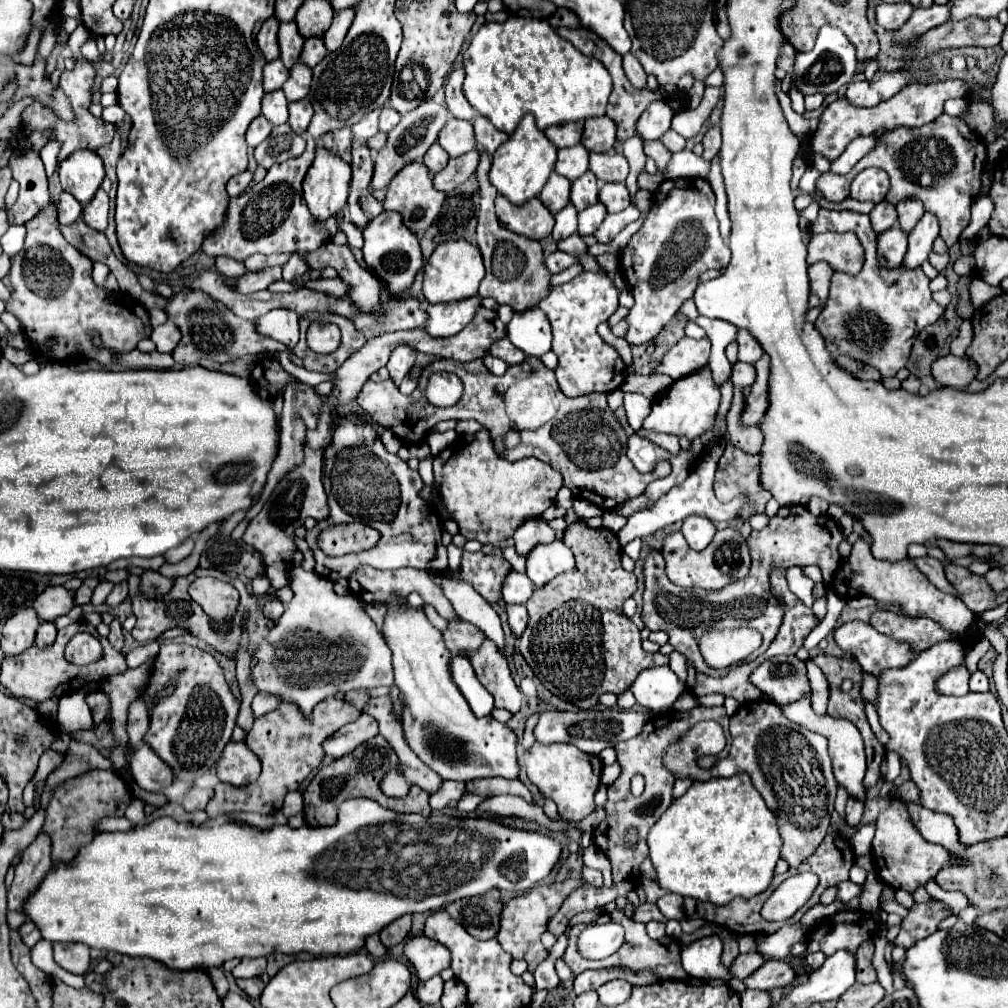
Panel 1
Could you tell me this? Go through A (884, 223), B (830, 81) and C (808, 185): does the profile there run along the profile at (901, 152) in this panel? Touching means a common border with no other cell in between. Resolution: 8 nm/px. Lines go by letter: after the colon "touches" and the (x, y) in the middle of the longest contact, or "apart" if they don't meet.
A: touches (889, 203)
B: apart
C: touches (816, 182)

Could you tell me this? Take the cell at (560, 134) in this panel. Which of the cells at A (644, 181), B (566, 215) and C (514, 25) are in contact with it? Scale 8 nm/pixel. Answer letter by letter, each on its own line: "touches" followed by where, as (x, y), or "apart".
A: apart
B: apart
C: touches (563, 123)

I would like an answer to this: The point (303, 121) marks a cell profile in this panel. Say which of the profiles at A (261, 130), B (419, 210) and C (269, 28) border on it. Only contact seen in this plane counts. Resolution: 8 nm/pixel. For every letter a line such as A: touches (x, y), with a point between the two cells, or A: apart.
A: apart
B: apart
C: apart

